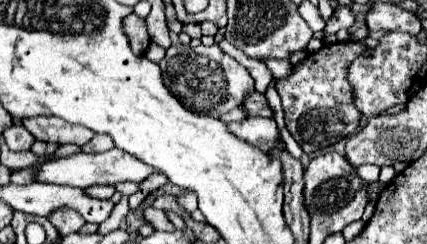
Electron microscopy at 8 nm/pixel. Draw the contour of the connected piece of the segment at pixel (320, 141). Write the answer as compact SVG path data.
M361 42L323 44L323 48L309 54L289 78L277 80L275 88L283 102L287 130L307 154L321 152L323 148L337 144L339 140L355 132L361 124L359 110L355 108L355 104L351 104L351 88L347 88L347 68L351 60L355 60L355 56L363 54L365 50L367 46Z

